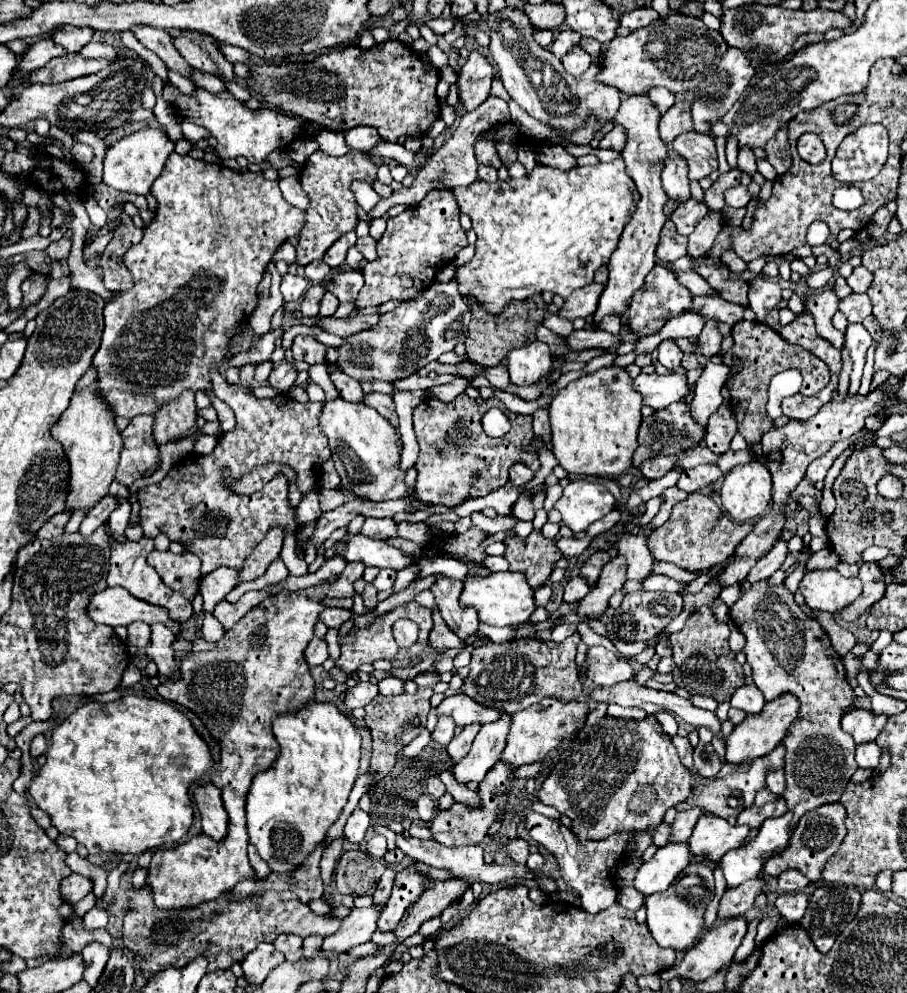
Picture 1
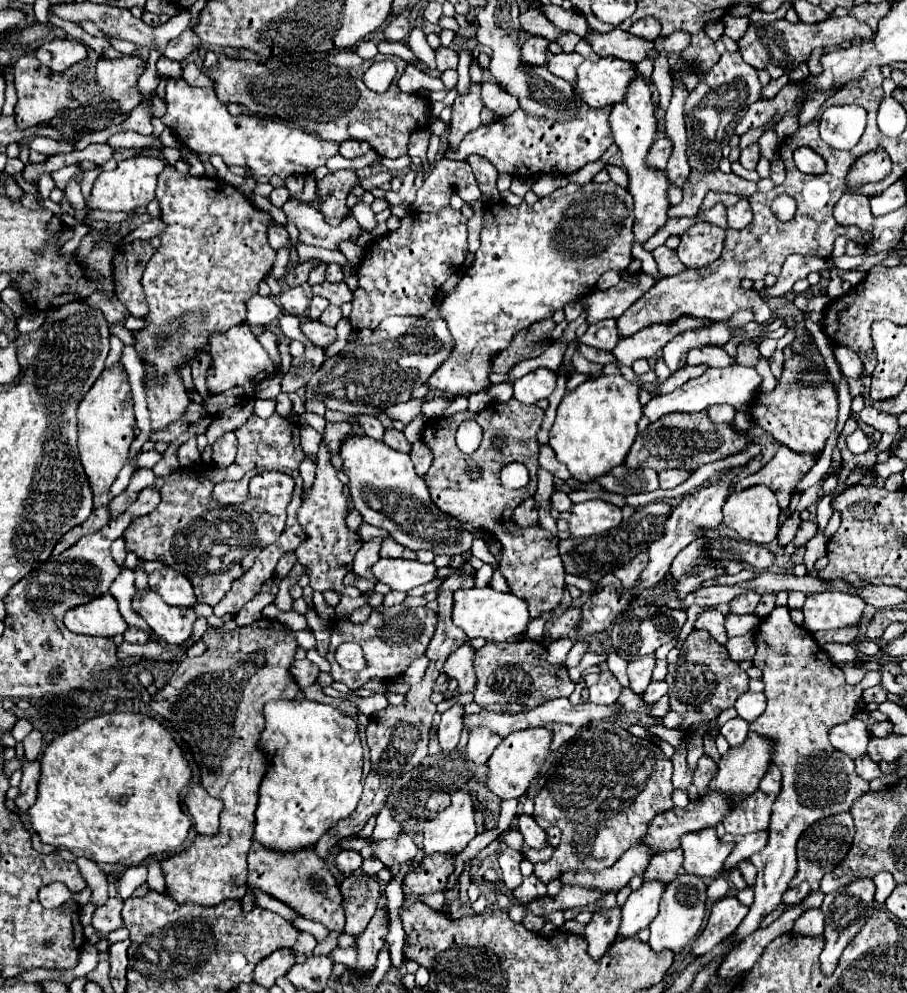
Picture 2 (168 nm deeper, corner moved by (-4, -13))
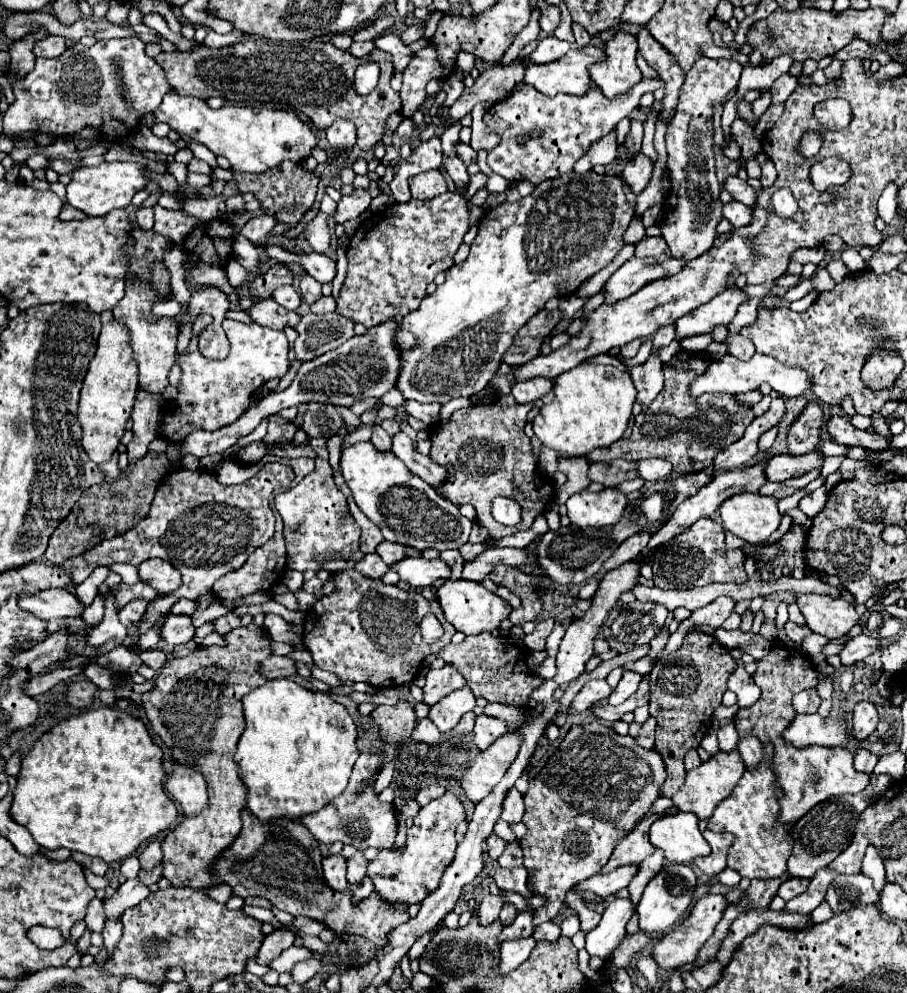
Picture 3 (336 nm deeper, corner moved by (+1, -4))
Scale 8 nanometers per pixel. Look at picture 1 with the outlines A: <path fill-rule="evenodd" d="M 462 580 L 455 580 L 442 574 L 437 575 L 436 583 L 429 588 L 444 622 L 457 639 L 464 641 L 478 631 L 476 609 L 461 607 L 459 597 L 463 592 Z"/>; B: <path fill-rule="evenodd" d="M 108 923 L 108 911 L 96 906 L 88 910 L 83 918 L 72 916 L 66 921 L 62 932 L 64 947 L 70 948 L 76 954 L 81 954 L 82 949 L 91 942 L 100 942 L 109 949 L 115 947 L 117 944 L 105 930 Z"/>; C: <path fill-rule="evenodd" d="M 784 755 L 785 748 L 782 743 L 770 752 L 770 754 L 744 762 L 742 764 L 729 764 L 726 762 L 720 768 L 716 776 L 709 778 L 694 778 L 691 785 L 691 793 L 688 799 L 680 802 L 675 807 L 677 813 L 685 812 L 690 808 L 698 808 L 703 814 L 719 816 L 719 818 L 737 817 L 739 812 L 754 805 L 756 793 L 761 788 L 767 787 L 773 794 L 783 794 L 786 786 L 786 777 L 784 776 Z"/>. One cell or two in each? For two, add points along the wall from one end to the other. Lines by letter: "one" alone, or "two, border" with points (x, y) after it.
A: one
B: two, border (83, 918), (82, 922), (85, 927), (89, 929), (102, 927), (104, 929)
C: two, border (782, 769), (777, 767), (765, 776), (766, 786)

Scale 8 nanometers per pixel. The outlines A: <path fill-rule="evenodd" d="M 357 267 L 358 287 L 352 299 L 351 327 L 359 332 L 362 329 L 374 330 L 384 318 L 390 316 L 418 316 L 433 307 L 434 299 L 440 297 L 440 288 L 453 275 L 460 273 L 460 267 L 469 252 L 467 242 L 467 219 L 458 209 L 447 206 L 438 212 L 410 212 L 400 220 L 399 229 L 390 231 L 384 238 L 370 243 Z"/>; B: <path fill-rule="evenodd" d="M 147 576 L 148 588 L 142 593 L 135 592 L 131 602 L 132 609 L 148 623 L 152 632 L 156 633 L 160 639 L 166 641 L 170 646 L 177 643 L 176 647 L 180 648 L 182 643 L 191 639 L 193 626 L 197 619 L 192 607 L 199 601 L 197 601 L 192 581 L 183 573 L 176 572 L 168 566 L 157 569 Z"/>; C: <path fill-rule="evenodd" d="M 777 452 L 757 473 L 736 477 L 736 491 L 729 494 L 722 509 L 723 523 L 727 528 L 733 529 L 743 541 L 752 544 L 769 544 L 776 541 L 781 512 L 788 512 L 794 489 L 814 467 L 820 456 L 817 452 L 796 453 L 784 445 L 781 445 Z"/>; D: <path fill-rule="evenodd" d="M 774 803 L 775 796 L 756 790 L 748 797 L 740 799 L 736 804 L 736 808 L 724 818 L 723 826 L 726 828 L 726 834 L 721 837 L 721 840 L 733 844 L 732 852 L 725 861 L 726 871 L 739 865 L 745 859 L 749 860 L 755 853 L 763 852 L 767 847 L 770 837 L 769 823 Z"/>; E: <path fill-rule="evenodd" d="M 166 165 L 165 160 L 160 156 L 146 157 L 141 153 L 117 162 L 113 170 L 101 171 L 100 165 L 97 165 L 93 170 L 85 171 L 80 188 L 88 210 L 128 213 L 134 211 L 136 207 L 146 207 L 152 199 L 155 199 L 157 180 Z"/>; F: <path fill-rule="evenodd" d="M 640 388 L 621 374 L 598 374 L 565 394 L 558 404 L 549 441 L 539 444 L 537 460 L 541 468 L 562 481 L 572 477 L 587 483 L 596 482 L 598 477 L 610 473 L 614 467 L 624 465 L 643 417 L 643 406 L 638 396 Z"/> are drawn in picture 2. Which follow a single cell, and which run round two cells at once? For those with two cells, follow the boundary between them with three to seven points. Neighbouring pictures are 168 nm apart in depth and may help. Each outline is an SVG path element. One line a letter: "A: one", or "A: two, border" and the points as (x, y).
A: one
B: two, border (148, 588), (155, 590), (169, 604), (189, 606), (191, 608)
C: two, border (736, 491), (753, 484), (765, 484), (775, 494), (777, 505), (781, 511)
D: two, border (768, 828), (755, 831), (748, 830), (745, 833), (738, 834), (726, 833)
E: two, border (102, 171), (94, 179), (91, 194), (86, 201)
F: two, border (547, 441), (555, 456), (567, 468), (571, 476)

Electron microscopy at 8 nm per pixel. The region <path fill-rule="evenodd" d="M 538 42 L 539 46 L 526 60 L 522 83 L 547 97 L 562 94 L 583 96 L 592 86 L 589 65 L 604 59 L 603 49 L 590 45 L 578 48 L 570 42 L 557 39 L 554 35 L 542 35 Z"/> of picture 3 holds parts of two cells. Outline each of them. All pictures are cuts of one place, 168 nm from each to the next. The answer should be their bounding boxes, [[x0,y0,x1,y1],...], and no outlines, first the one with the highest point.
[[528,35,573,64],[522,46,604,97]]

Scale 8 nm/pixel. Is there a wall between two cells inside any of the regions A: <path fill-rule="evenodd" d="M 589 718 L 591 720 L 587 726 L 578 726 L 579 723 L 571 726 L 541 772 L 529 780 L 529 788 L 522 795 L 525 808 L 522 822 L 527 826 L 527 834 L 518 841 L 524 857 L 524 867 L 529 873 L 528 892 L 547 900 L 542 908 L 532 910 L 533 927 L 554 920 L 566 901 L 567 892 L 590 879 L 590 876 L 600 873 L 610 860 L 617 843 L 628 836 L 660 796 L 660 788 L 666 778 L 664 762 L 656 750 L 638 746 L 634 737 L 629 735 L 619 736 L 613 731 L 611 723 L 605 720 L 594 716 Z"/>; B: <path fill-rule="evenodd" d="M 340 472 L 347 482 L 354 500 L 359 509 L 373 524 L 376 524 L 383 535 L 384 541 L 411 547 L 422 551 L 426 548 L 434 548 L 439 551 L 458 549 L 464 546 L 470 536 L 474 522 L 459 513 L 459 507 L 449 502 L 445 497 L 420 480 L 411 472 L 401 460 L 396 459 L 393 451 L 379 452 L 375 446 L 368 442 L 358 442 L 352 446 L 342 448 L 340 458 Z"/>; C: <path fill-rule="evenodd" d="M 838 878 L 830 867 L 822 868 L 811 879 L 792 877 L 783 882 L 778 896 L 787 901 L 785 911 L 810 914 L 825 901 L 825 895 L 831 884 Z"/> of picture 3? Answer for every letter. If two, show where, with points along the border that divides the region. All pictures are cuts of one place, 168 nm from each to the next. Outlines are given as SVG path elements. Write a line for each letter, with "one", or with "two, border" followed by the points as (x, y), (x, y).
A: one
B: one
C: two, border (810, 879), (805, 891), (787, 901)

